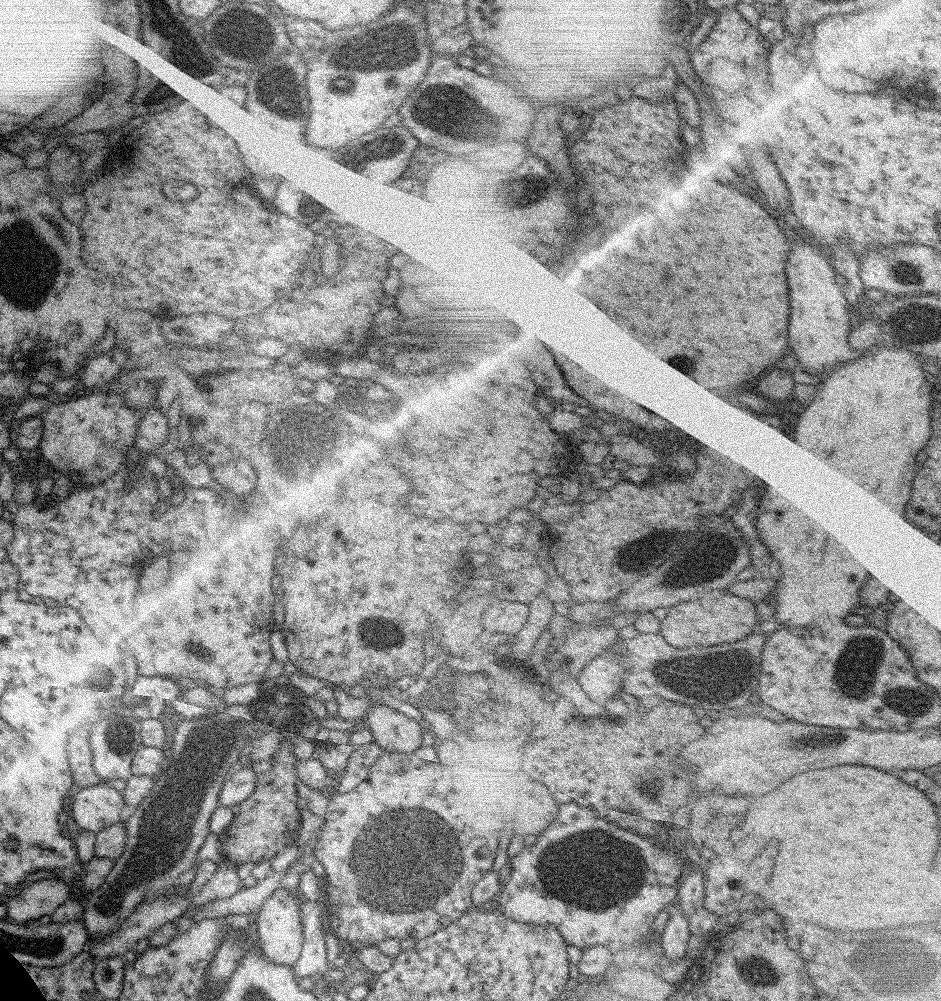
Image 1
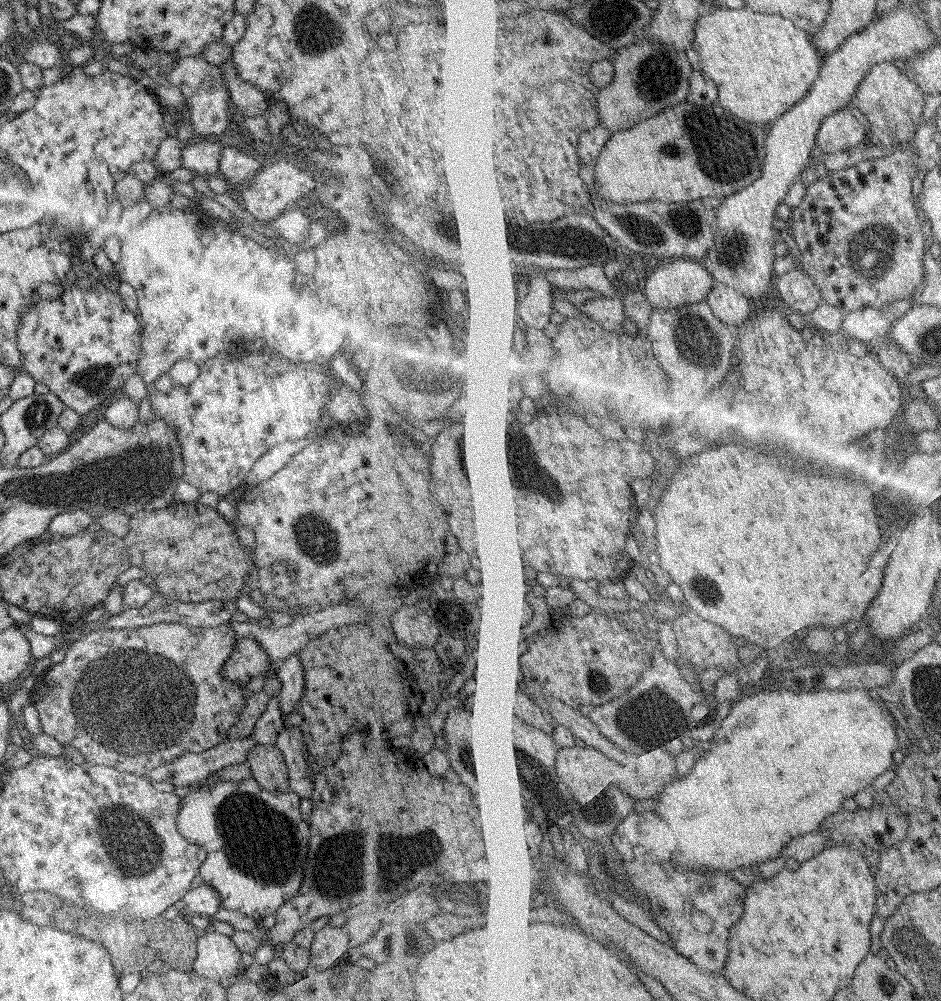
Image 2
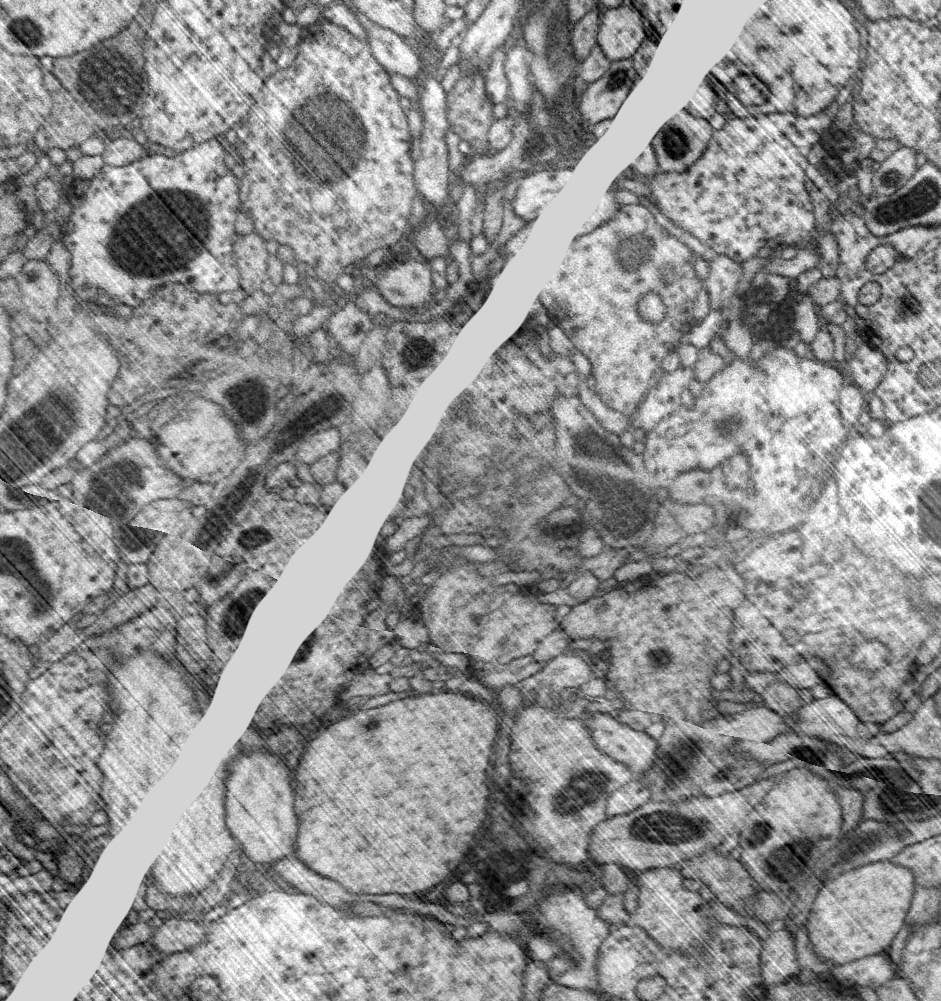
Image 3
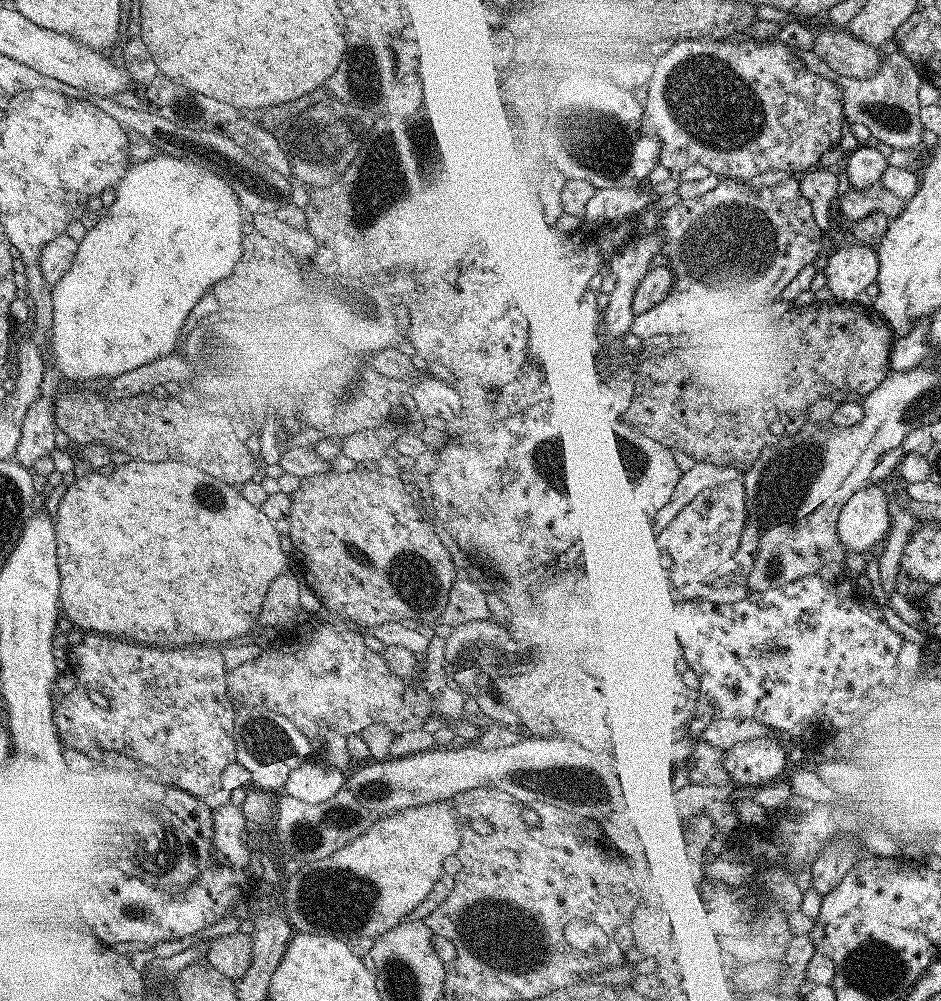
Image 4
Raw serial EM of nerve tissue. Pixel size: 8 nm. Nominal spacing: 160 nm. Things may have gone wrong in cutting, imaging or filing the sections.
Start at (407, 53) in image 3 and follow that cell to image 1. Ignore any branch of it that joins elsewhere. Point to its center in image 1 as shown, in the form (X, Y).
(313, 960)

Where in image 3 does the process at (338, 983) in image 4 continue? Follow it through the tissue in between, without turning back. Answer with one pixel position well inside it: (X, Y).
(857, 916)

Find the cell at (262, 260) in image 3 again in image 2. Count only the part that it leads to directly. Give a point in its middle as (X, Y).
(267, 766)

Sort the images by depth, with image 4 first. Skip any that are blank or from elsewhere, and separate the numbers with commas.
4, 2, 1, 3

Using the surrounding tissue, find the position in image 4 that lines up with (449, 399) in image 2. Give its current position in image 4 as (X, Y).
(455, 629)

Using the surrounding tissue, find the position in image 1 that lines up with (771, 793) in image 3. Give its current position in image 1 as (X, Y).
(370, 114)

